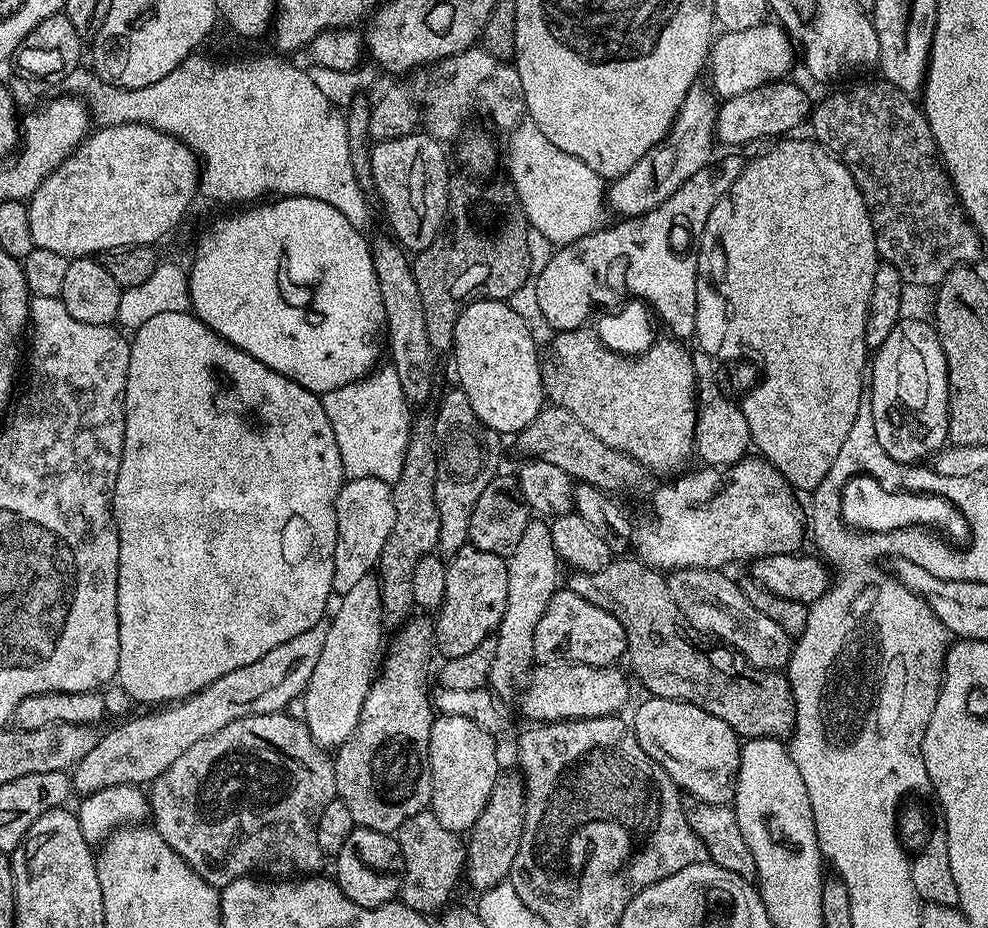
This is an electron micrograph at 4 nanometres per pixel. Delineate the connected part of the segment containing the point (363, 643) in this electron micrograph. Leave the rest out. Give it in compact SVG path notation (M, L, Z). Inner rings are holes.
M363 576L353 589L341 595L338 610L329 621L326 643L314 668L307 690L302 697L302 718L316 744L337 748L348 740L357 728L366 694L375 680L384 646L382 638L386 625L382 606L379 577Z

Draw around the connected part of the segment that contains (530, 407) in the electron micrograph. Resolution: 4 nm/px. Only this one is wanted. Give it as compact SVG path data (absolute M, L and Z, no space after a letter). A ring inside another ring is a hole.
M479 300L462 310L454 326L451 355L456 355L458 387L470 398L474 414L501 434L519 434L545 407L540 373L541 353L536 353L533 329L502 300Z

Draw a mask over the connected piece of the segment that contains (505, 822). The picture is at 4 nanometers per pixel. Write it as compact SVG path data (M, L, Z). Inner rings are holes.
M501 771L494 782L490 802L470 830L466 840L466 884L476 888L477 893L498 886L498 882L509 879L512 875L514 858L518 858L518 846L522 842L524 829L524 777L519 771Z

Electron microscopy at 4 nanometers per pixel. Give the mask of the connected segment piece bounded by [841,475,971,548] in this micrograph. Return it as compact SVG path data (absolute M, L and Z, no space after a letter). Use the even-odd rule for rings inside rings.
M860 475L850 479L841 498L841 516L845 525L855 531L893 532L910 527L927 527L944 533L953 547L964 548L971 540L969 523L952 501L936 492L896 492L884 490L874 477Z

